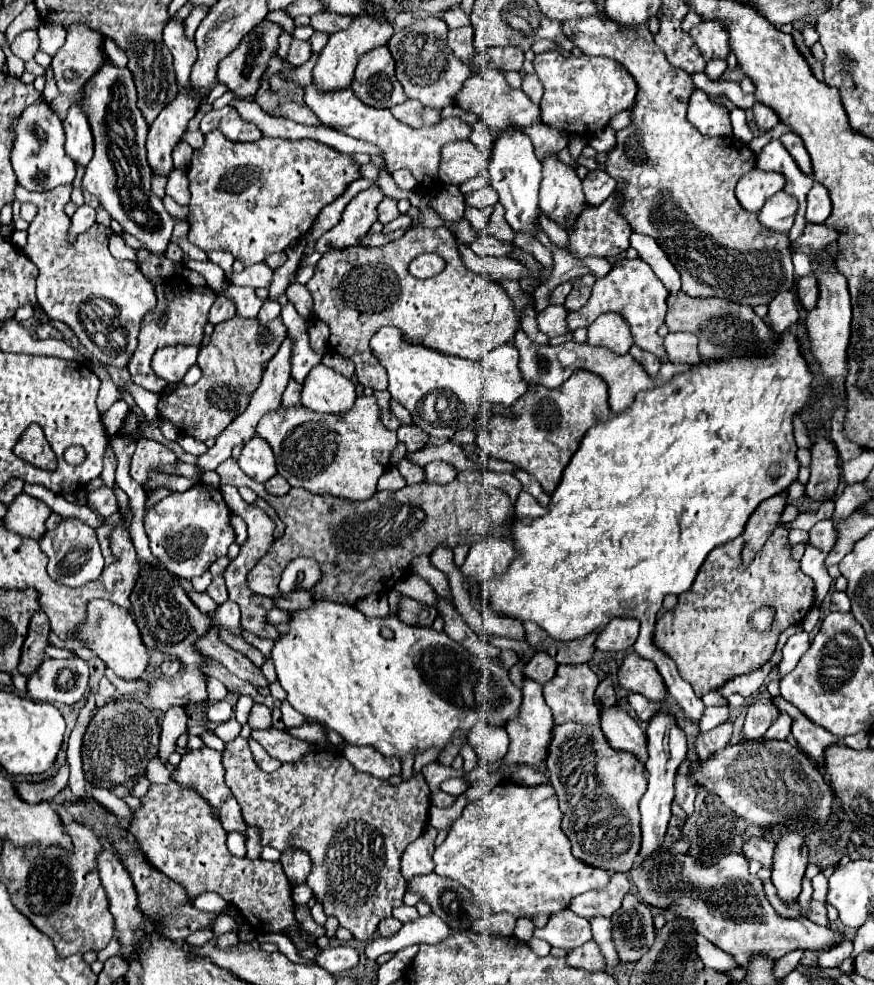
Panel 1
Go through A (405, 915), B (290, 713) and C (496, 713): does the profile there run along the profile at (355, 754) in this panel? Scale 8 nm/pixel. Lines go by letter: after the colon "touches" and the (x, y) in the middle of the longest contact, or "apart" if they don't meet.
A: apart
B: apart
C: touches (373, 748)

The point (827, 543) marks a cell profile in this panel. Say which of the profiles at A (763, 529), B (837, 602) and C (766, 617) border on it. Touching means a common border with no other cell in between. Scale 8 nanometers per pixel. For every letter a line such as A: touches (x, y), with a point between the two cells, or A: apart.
A: apart
B: apart
C: apart

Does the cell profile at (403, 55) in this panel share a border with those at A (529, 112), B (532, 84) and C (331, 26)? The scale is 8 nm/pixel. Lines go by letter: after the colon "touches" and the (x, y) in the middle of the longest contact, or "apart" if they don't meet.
A: touches (461, 87)
B: apart
C: apart

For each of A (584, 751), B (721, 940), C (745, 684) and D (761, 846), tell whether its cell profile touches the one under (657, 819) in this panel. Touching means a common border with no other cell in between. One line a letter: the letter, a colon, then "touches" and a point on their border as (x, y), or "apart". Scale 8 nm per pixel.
A: touches (639, 811)
B: touches (652, 854)
C: apart
D: apart

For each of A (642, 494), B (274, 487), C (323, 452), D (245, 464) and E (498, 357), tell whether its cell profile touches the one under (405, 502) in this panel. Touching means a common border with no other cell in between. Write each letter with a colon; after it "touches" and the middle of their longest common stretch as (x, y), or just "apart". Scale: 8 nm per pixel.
A: touches (512, 512)
B: touches (273, 494)
C: touches (333, 495)
D: touches (247, 475)
E: apart

